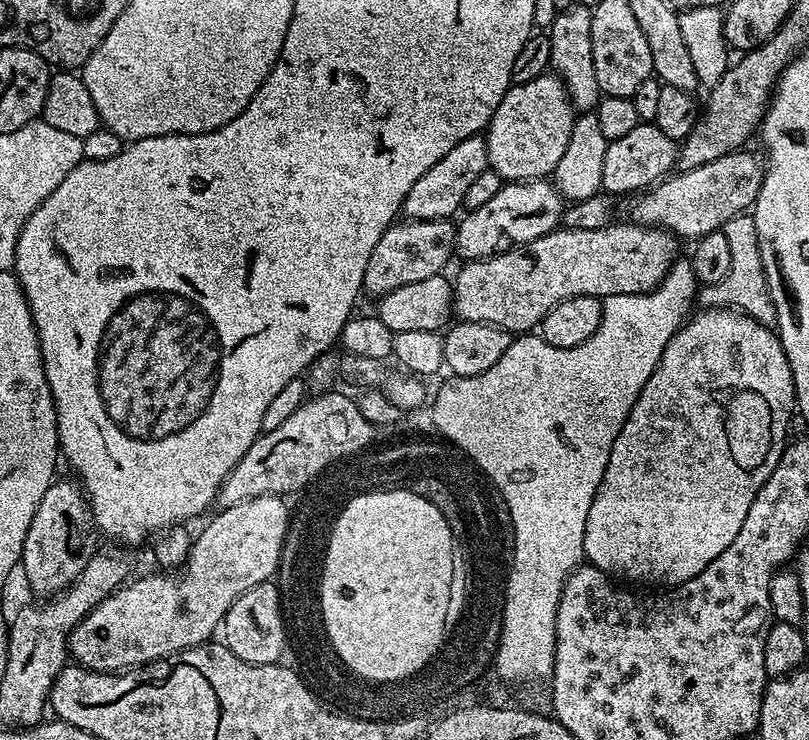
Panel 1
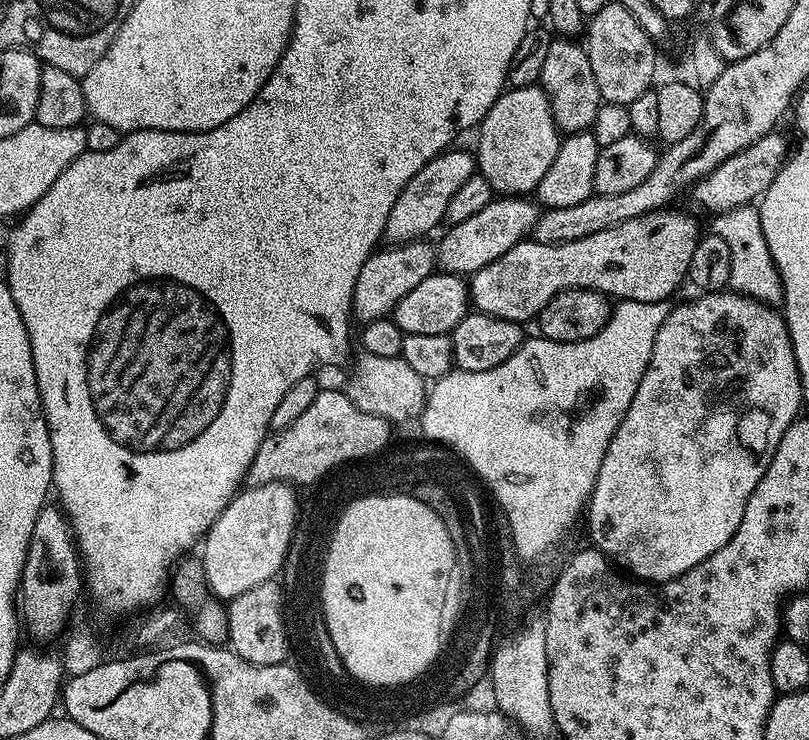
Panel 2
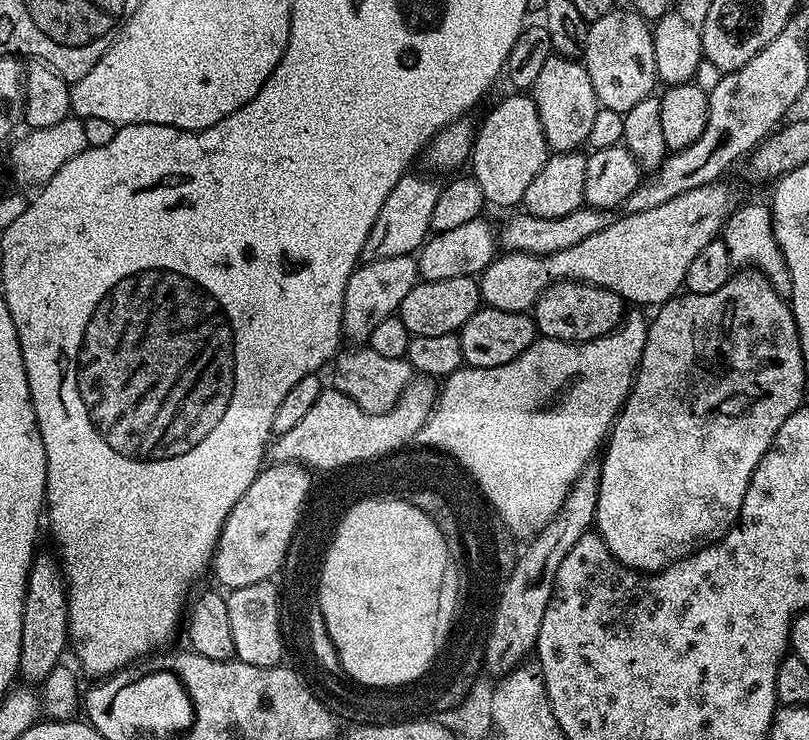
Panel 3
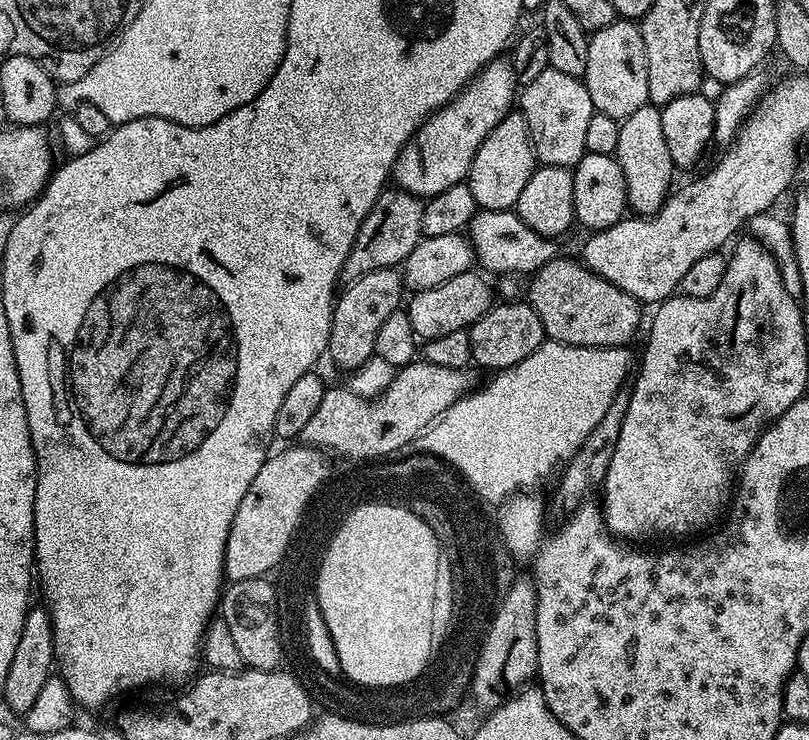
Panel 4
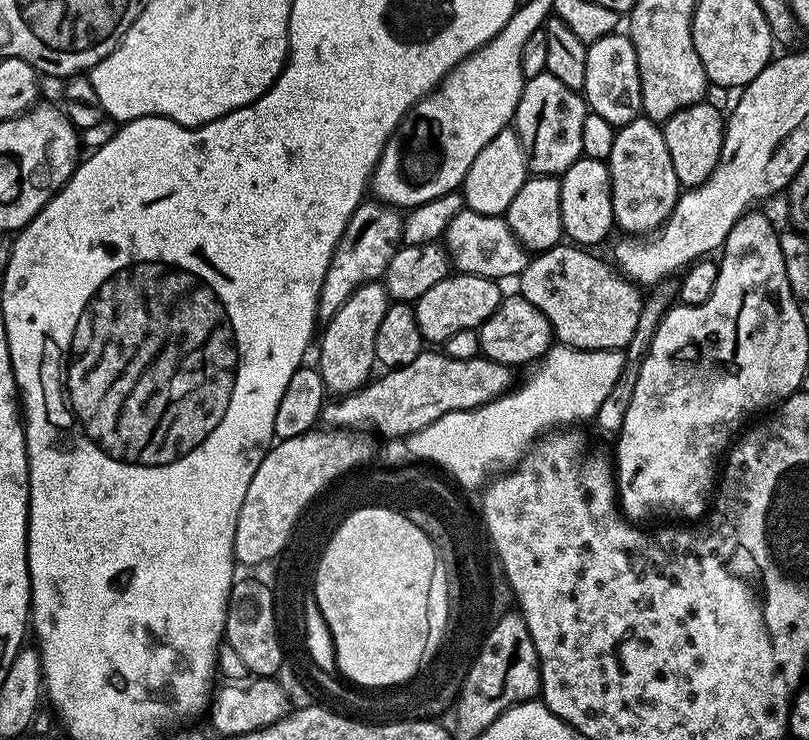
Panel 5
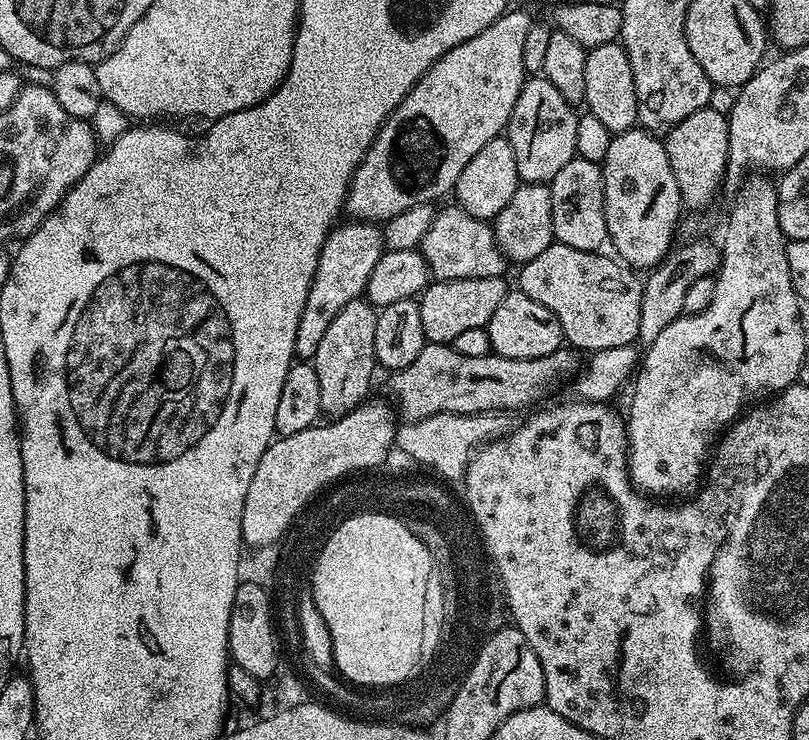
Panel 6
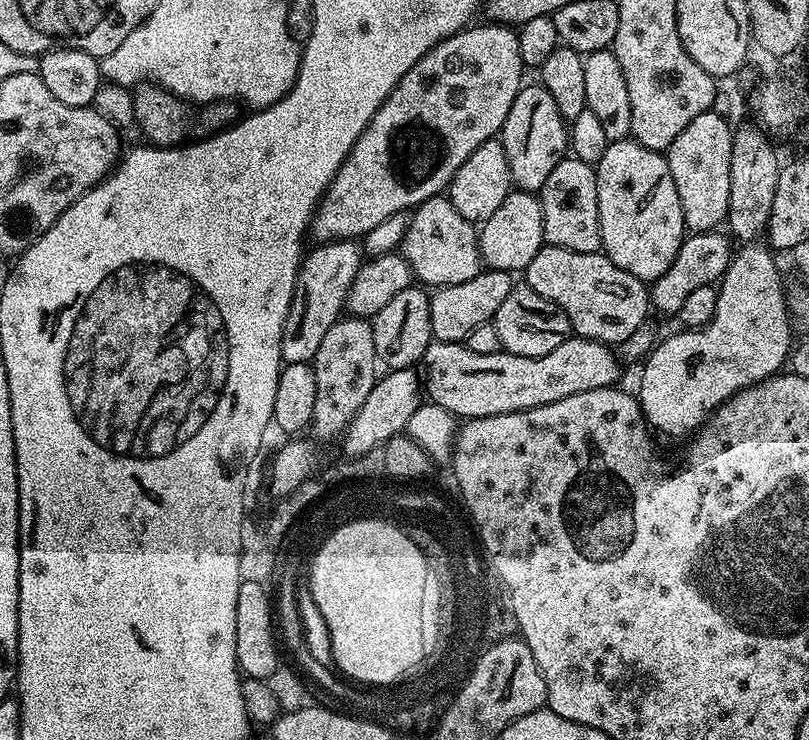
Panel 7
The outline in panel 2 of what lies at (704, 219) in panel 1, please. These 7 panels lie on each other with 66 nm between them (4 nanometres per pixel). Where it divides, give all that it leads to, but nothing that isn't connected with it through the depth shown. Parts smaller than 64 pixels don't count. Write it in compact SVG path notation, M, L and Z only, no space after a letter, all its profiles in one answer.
M773 130L766 133L758 142L750 142L738 154L730 154L722 166L710 170L697 184L692 185L690 197L704 212L717 214L728 210L734 210L735 207L751 205L759 201L764 195L764 191L778 178L778 170L788 162L790 155L790 143L786 137L780 133L780 130Z

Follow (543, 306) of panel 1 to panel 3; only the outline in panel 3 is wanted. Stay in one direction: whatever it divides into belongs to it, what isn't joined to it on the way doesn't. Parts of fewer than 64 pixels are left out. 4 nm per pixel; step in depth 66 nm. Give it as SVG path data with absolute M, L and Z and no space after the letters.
M724 182L715 184L707 184L706 186L698 186L694 190L686 190L686 194L678 194L678 198L670 198L670 202L662 202L662 206L654 206L654 210L642 210L641 212L629 212L613 219L610 226L606 226L606 230L598 230L598 234L590 234L590 238L586 238L583 242L578 242L578 246L570 246L570 250L558 250L558 254L550 254L549 256L535 256L534 254L526 254L525 252L507 252L497 255L496 259L480 273L478 283L480 286L480 299L487 307L497 308L498 310L506 310L507 312L528 312L535 309L536 300L539 296L555 284L557 280L580 280L584 284L597 284L599 288L610 290L614 294L618 294L624 301L632 306L640 306L636 304L652 304L651 306L659 306L665 304L666 301L672 299L684 288L684 279L686 278L686 269L690 266L690 262L694 262L698 250L702 250L702 246L710 246L712 240L717 239L721 235L721 229L727 221L727 218L738 207L738 200L730 189L724 185Z

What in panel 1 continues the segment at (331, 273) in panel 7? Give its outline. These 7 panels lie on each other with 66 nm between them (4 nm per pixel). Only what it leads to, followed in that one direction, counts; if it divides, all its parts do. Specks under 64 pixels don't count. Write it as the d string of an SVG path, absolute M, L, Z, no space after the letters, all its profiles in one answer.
M471 136L458 142L458 146L454 146L454 150L442 158L442 162L434 162L434 166L430 166L430 170L426 170L426 174L414 182L410 194L406 194L404 199L403 215L409 220L447 220L455 217L455 212L464 208L469 186L477 180L478 174L486 171L489 171L489 167L484 136Z

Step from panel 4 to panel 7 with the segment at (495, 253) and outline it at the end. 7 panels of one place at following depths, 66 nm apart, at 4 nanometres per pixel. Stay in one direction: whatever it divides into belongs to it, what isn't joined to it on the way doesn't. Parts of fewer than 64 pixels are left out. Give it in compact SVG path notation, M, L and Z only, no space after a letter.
M444 194L430 197L411 213L404 235L402 255L405 262L412 267L413 277L424 286L467 282L482 270L477 225L462 218L462 214L454 210Z

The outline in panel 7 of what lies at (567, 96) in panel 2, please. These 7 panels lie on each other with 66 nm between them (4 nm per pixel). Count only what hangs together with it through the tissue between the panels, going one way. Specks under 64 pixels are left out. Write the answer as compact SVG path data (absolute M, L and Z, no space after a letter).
M540 82L525 83L506 114L506 122L498 133L500 144L510 166L513 185L522 192L539 193L541 186L550 178L554 166L565 159L570 148L570 128L555 105L551 92Z

